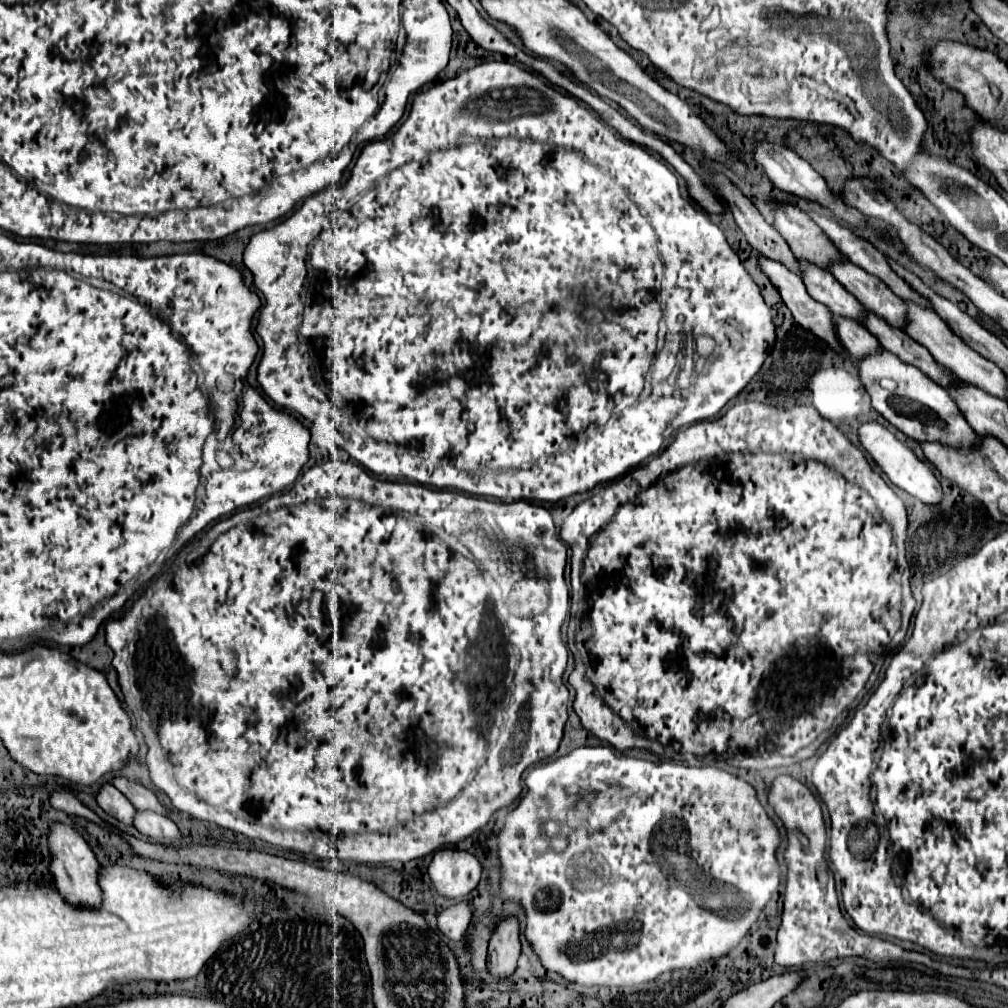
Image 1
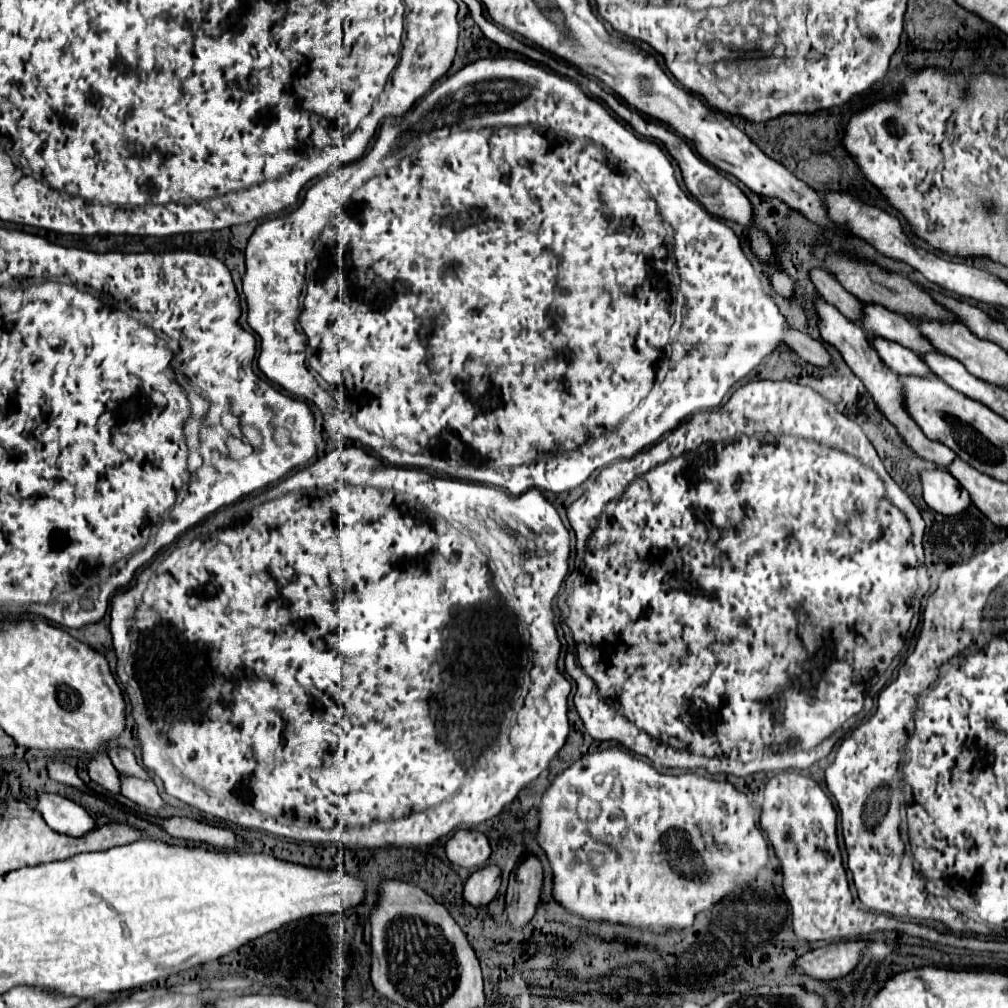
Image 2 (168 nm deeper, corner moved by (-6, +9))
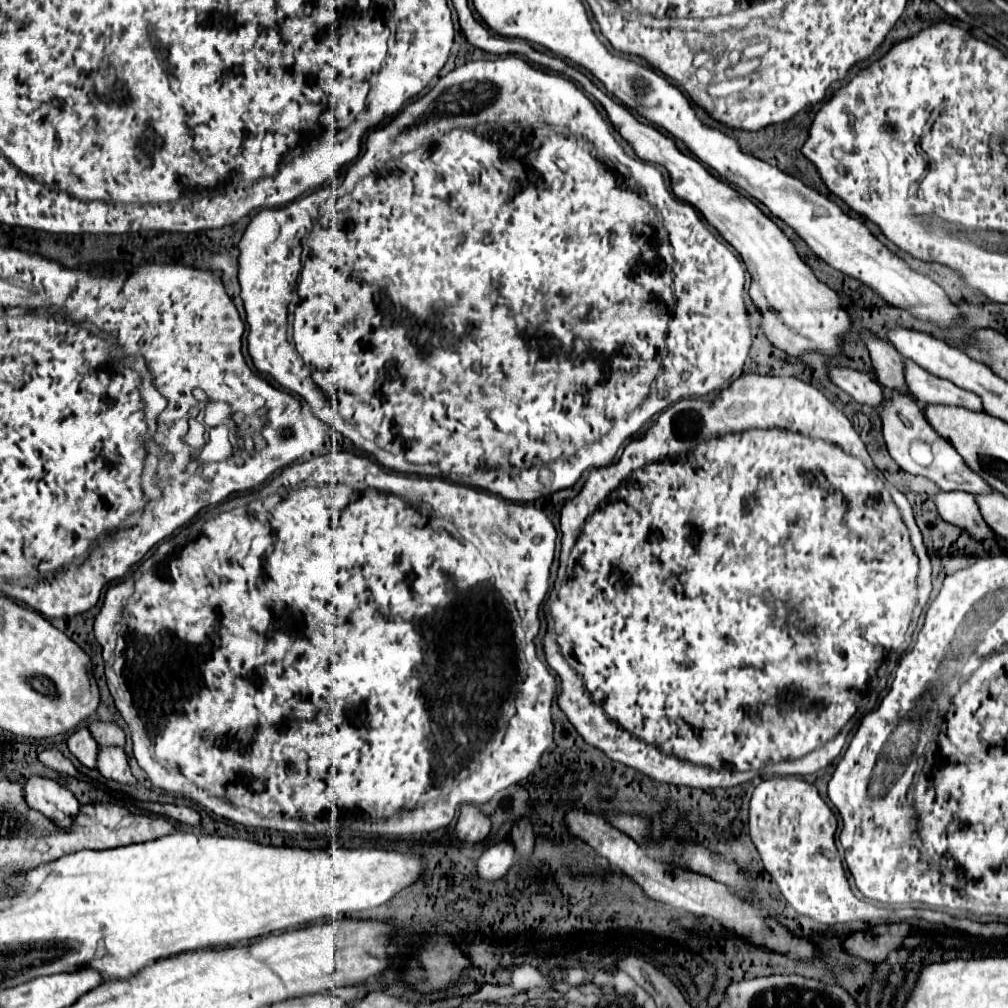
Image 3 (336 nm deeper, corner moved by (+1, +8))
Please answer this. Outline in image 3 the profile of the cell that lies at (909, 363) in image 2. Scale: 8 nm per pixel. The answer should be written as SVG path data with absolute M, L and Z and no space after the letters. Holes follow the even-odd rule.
M904 359L904 365L906 365L906 383L920 403L924 401L930 405L954 405L972 411L984 411L982 401L976 393L960 389L954 383L928 373L914 361Z

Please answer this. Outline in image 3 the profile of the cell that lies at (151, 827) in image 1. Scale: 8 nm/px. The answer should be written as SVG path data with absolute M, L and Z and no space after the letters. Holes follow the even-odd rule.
M116 747L98 749L96 769L98 769L106 779L114 779L114 781L118 781L118 783L130 783L130 785L136 783L136 779L134 779L132 773L130 773L130 767L128 767L124 749L116 749Z

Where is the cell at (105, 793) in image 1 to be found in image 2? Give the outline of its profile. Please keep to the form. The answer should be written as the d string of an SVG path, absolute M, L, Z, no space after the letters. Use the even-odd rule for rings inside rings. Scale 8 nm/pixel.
M99 754L97 758L93 758L89 764L89 778L93 782L97 782L99 786L103 786L105 790L113 792L113 794L121 794L121 778L119 772L115 772L111 760L107 754Z

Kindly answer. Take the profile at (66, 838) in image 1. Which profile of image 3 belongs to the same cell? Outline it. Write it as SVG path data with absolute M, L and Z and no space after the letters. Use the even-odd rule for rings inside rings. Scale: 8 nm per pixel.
M28 777L24 783L26 803L44 813L60 827L70 827L74 817L78 815L78 799L62 785L46 777Z

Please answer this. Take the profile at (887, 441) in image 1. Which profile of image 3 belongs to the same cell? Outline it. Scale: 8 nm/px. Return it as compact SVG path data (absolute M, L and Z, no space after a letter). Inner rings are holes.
M942 491L934 497L934 503L936 503L938 513L944 521L958 525L976 541L998 541L1000 539L990 529L990 525L986 525L986 521L980 517L980 509L970 493L962 493L962 491L946 493L946 491Z

